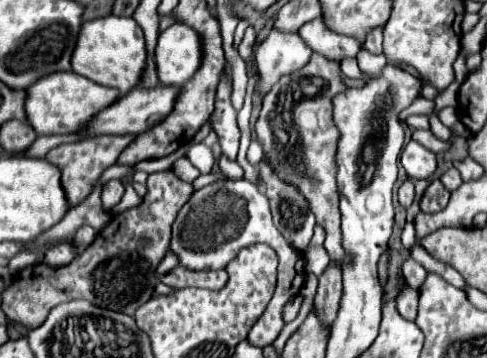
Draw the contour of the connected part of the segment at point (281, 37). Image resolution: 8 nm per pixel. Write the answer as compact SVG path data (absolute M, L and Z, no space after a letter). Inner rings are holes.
M272 29L270 35L260 43L256 51L260 83L258 91L266 93L270 87L290 71L296 71L308 63L312 49L306 47L300 33L286 33L280 29Z

